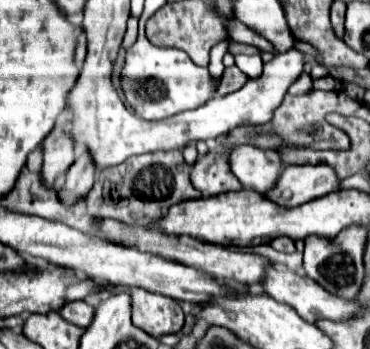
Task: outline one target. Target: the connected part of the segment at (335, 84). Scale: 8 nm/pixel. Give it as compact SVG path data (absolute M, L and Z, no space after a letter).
M334 76L314 80L314 90L340 90L340 88L342 88L342 82Z

